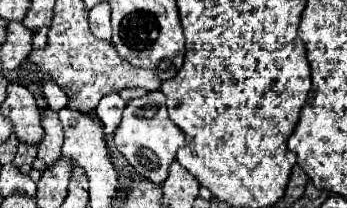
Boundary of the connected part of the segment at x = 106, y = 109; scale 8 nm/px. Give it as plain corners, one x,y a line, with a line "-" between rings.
110,93
108,97
104,97
104,101
100,101
100,105
96,107
96,115
104,125
104,133
110,135
116,131
122,111
126,107
126,101
118,95
118,93

